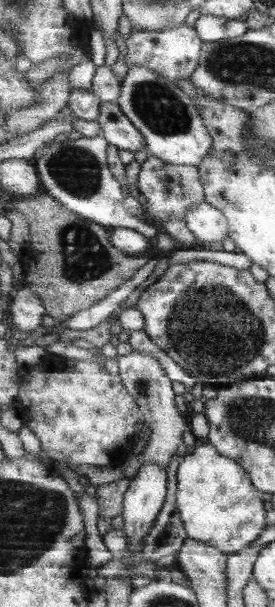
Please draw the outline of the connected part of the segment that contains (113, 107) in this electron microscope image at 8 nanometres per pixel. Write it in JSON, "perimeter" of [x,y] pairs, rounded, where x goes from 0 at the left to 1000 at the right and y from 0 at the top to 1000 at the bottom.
{"perimeter":[[[371,168],[360,189],[364,221],[440,247],[495,252],[535,245],[524,221],[444,183],[429,168]]]}

